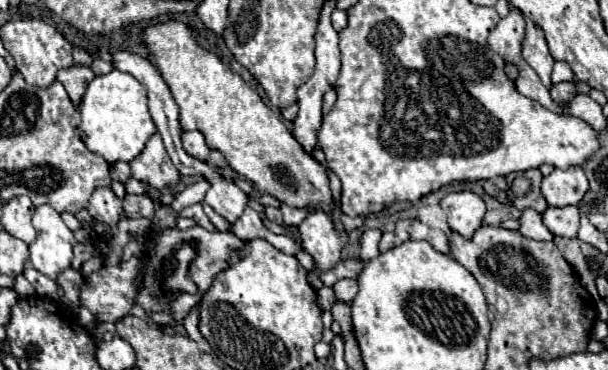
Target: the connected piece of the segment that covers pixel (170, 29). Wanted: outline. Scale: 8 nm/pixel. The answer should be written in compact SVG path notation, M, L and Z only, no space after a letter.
M179 21L153 25L145 29L143 37L151 49L153 65L163 75L181 109L179 121L183 131L201 131L207 145L221 151L233 171L255 183L259 193L269 193L291 207L333 213L335 199L329 189L325 167L299 145L251 85L247 85L213 53L195 43L187 25Z

